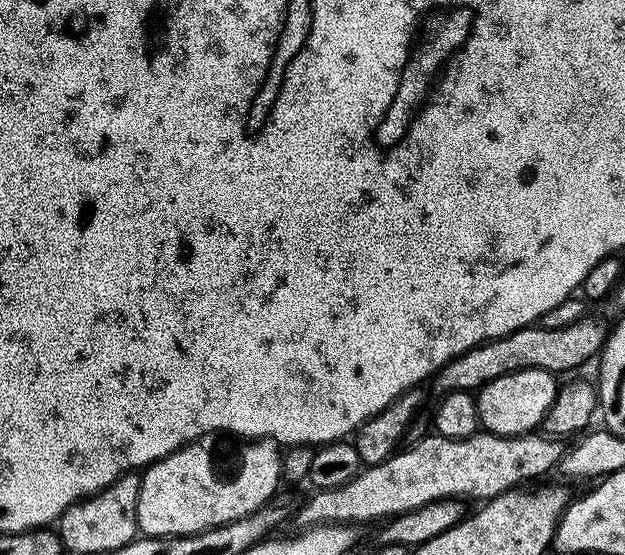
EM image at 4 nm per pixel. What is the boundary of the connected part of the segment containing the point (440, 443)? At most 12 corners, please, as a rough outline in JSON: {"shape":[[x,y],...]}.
{"shape":[[433,432],[339,488],[297,526],[388,520],[488,500],[554,469],[541,432]]}

